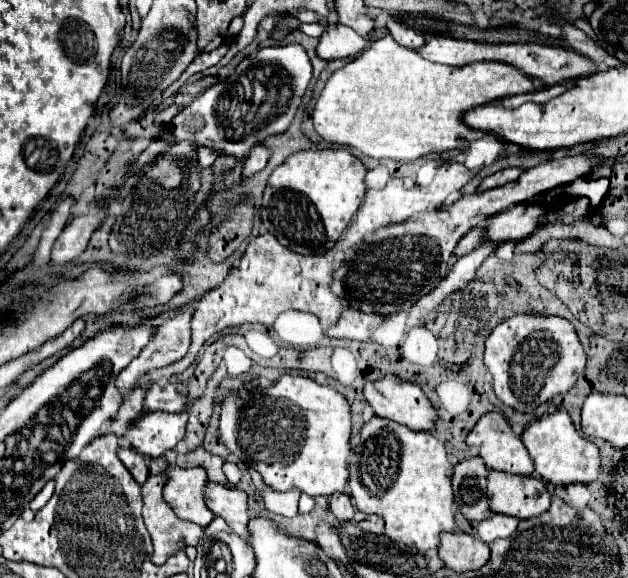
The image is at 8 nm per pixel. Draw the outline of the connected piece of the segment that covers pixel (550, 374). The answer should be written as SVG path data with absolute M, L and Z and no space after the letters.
M520 313L492 329L486 339L484 365L494 377L494 393L504 405L534 411L554 395L570 391L584 377L586 353L568 319Z

